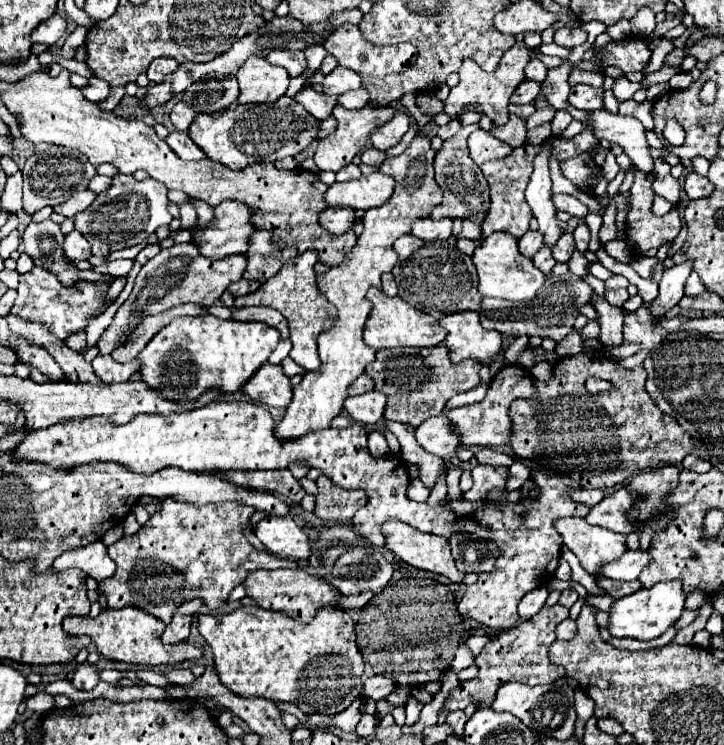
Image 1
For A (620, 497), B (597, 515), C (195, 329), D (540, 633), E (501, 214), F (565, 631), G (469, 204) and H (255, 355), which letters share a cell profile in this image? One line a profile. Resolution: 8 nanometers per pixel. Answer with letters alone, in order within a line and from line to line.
A B
C H
D
E
F
G

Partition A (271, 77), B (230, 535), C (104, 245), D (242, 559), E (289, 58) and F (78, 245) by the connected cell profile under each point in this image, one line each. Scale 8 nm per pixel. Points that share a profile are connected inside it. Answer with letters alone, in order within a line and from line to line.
A
B D
C
E
F

